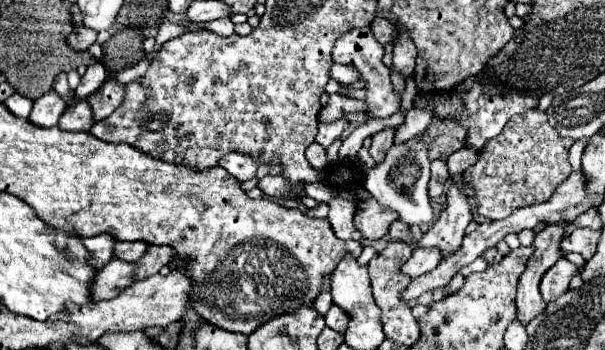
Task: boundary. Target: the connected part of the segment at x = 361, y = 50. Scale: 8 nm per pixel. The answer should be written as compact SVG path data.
M369 26L365 28L353 28L347 34L343 34L335 48L333 48L333 62L337 64L351 64L361 72L361 78L365 80L365 88L369 88L369 94L365 98L365 102L369 104L369 114L373 118L387 118L391 114L395 114L399 110L399 98L393 92L393 84L391 84L391 70L387 66L383 66L381 62L383 58L383 46L375 40L373 30Z

